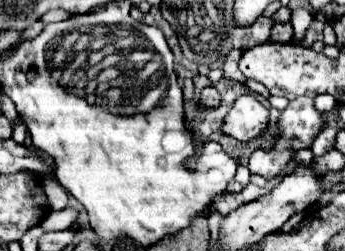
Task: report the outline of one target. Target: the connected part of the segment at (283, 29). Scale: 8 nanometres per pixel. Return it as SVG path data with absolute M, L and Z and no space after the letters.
M277 22L277 24L273 24L273 28L271 28L271 40L273 42L289 42L291 36L293 36L291 22L287 22L287 24Z

